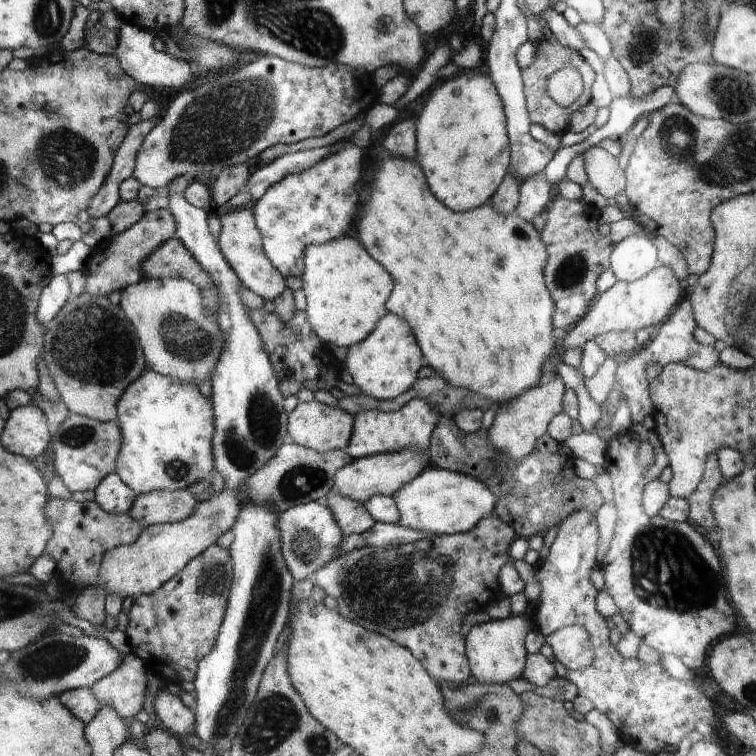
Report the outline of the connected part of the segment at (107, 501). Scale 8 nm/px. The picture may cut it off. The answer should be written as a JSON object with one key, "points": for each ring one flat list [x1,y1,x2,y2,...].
{"points":[[146,370,134,380,122,394,116,406,117,424,121,429,122,448,116,458,116,470,108,474,95,489,95,502,110,514,116,516,128,513,138,495,148,492,188,489,192,484,205,479,214,470,212,440,214,438,214,410,209,398,204,397,192,382,184,384,170,376]]}

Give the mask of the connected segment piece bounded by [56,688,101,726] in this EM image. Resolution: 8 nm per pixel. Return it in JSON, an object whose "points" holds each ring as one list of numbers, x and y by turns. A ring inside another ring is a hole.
{"points":[[91,688,62,692,56,698,74,718,78,718,85,726,88,726,94,720,94,716,100,712,101,705,94,698]]}

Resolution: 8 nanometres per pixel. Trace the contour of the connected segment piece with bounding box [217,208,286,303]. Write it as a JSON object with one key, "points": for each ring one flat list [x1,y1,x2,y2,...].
{"points":[[248,208,230,210,221,219,222,230,218,234,217,246,224,256,228,266,234,270,235,276,241,284,254,294,260,296,265,302,276,300,286,290,285,279,282,274,272,266,262,248,262,236,258,231,254,214]]}

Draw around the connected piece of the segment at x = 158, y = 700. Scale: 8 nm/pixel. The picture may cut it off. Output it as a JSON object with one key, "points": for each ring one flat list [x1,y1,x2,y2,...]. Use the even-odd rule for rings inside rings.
{"points":[[167,689,157,692,154,701,154,710,158,718,172,735,181,736,194,733,196,723,194,710,187,708,180,700,168,692]]}

